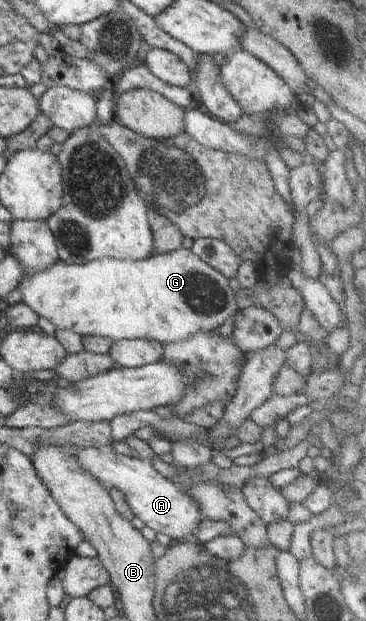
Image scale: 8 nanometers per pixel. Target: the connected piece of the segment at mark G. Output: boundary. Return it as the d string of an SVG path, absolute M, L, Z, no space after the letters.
M184 247L167 253L156 253L147 259L139 261L123 261L120 259L96 259L86 264L66 264L64 261L58 261L48 270L38 271L35 273L24 272L19 286L22 293L22 302L26 303L39 317L48 318L56 327L64 327L77 332L80 336L92 335L99 337L108 337L113 341L120 339L146 339L161 342L164 345L168 343L177 343L178 341L188 340L191 336L197 335L199 332L212 332L218 326L222 326L230 316L240 311L237 300L234 298L234 292L230 288L229 280L217 270L214 270L209 264L206 264L199 256L196 256L191 249Z

